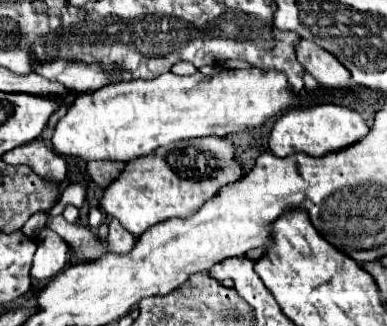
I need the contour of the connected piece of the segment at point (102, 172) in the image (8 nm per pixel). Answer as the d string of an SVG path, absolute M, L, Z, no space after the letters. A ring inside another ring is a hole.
M98 160L98 162L86 166L90 180L100 188L106 188L106 184L110 184L110 180L114 180L114 176L118 176L118 172L122 172L122 168L124 168L124 164L118 164L112 160L106 160L106 162Z

